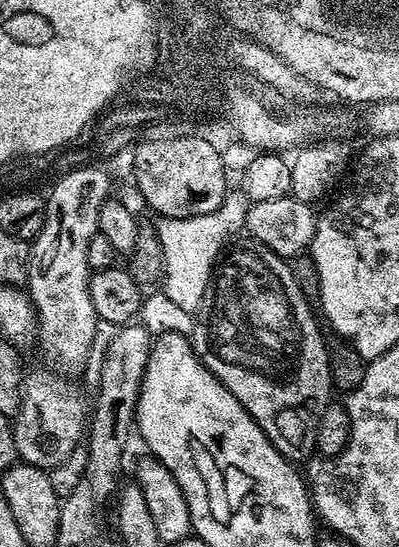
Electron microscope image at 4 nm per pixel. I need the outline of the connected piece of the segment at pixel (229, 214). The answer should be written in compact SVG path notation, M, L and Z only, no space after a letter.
M242 188L228 190L213 212L193 214L189 217L161 217L157 221L155 236L161 247L161 289L178 307L196 314L220 258L221 243L233 233L244 230L247 211L252 202Z

